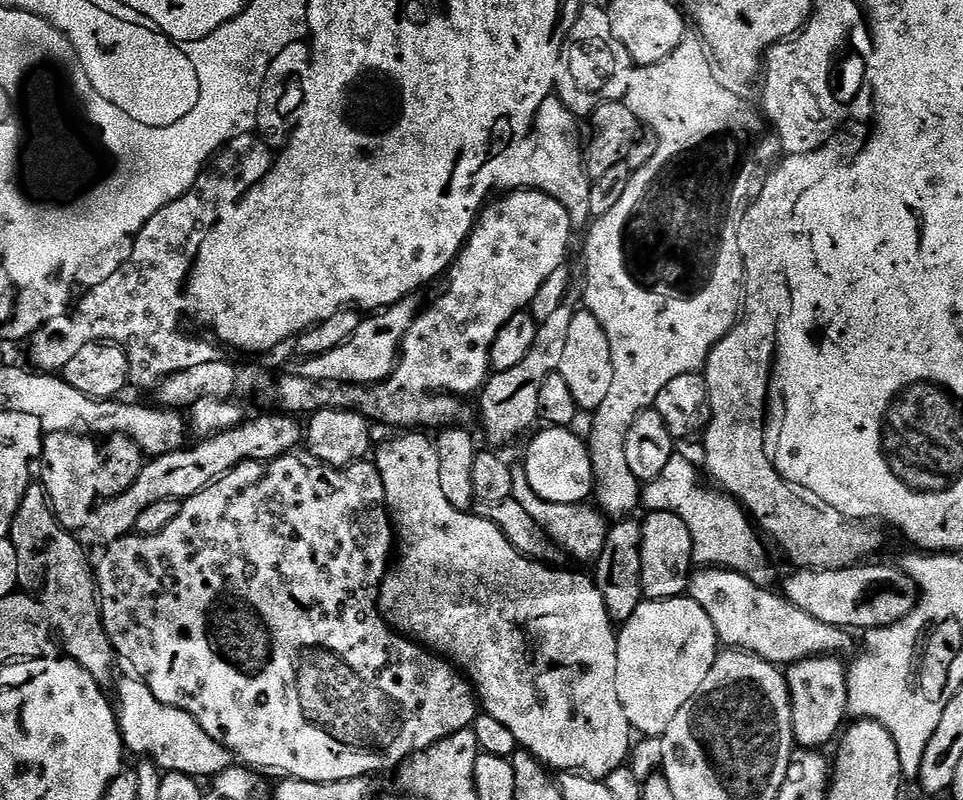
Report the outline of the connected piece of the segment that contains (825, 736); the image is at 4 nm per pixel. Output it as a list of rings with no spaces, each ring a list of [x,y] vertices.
[[[835,655],[812,656],[797,664],[789,664],[786,668],[786,679],[788,682],[788,697],[792,703],[792,735],[795,743],[804,750],[820,750],[837,739],[838,733],[845,727],[848,710],[848,674],[843,659]]]

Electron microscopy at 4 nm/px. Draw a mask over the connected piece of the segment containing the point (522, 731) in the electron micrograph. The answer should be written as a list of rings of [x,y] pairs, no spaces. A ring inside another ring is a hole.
[[[400,434],[397,440],[384,444],[376,452],[374,463],[380,477],[382,486],[386,490],[386,503],[388,511],[394,521],[398,540],[404,543],[404,557],[400,565],[393,567],[384,577],[384,584],[380,587],[380,614],[388,627],[419,642],[425,649],[447,658],[470,681],[475,695],[478,697],[483,711],[490,718],[498,718],[510,734],[514,734],[517,745],[523,751],[534,754],[540,763],[549,769],[557,770],[564,774],[579,774],[588,776],[592,780],[607,781],[608,775],[614,770],[625,767],[629,759],[629,752],[634,745],[634,729],[626,718],[626,710],[622,710],[622,702],[618,702],[616,689],[616,671],[618,670],[618,646],[616,645],[617,629],[608,616],[606,602],[600,593],[591,575],[579,576],[576,572],[559,572],[556,568],[547,568],[539,564],[536,558],[529,558],[520,552],[506,538],[506,534],[487,515],[471,516],[468,510],[461,510],[450,506],[446,502],[446,494],[442,494],[442,486],[446,483],[440,467],[440,455],[435,443],[427,440],[424,434]]]

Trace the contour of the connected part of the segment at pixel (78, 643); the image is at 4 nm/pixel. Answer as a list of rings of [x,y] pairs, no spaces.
[[[30,483],[12,524],[12,542],[18,551],[19,587],[28,594],[36,594],[40,588],[43,611],[58,633],[63,651],[64,648],[68,651],[67,659],[90,670],[92,676],[105,678],[111,674],[112,663],[117,663],[118,657],[104,628],[104,615],[100,613],[93,561],[88,561],[83,546],[75,538],[56,519],[43,483]]]

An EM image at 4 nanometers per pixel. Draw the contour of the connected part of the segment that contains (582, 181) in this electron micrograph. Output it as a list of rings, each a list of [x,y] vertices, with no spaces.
[[[547,96],[538,106],[536,121],[527,136],[509,144],[496,153],[489,162],[487,176],[489,182],[503,190],[531,190],[544,192],[550,198],[562,202],[566,214],[572,220],[572,227],[584,230],[593,219],[590,214],[590,190],[592,181],[584,169],[584,148],[578,117],[568,109],[560,97]]]

